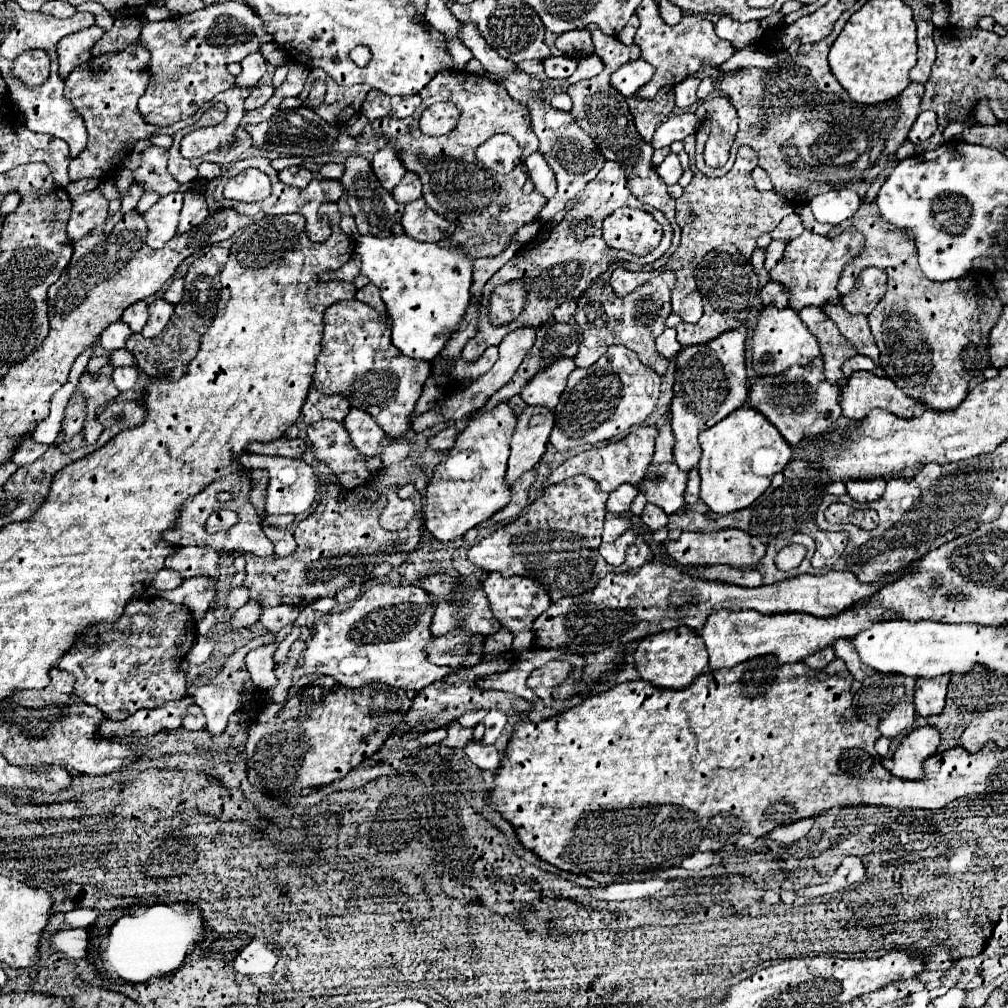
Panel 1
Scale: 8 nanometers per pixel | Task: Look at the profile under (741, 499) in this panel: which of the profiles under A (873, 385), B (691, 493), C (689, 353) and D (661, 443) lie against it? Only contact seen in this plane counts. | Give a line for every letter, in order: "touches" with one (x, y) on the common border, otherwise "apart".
A: apart
B: touches (699, 483)
C: touches (711, 427)
D: apart

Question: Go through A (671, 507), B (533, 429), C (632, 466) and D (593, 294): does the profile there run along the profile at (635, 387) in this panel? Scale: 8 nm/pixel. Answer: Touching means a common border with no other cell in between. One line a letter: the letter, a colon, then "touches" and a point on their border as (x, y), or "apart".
A: apart
B: touches (552, 426)
C: touches (620, 436)
D: touches (628, 349)

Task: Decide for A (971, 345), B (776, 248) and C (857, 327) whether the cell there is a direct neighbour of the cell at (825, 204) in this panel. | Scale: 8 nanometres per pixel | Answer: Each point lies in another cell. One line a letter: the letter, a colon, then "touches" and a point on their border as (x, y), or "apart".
A: touches (849, 217)
B: apart
C: apart

